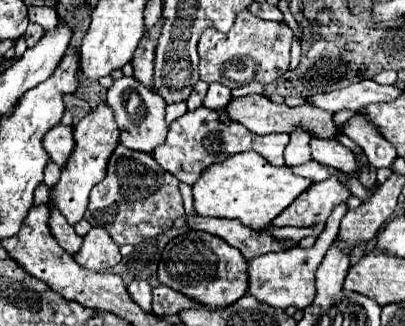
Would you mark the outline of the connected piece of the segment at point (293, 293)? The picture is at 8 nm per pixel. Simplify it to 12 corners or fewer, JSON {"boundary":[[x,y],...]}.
{"boundary":[[347,203],[309,249],[255,257],[249,295],[277,309],[305,309]]}

